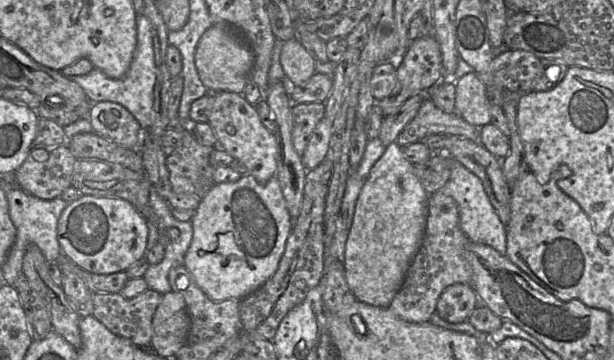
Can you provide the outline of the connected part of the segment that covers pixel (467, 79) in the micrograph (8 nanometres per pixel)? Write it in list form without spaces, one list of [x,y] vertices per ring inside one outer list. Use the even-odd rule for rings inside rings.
[[[467,73],[457,81],[454,112],[468,123],[476,127],[491,123],[490,105],[487,88],[476,73]]]

